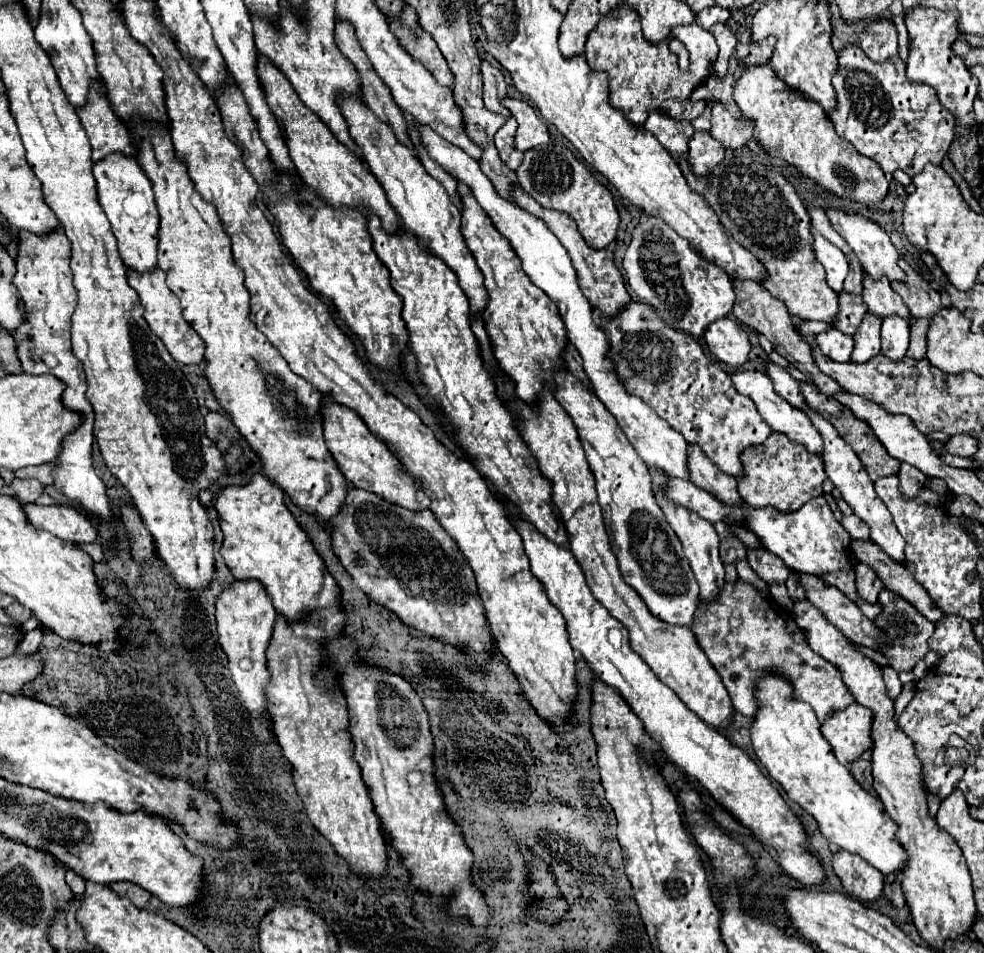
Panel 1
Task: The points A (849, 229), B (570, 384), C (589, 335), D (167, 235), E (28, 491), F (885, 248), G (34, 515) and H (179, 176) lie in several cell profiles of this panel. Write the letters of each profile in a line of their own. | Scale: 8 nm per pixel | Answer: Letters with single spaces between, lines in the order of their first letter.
A F
B
C
D H
E
G

